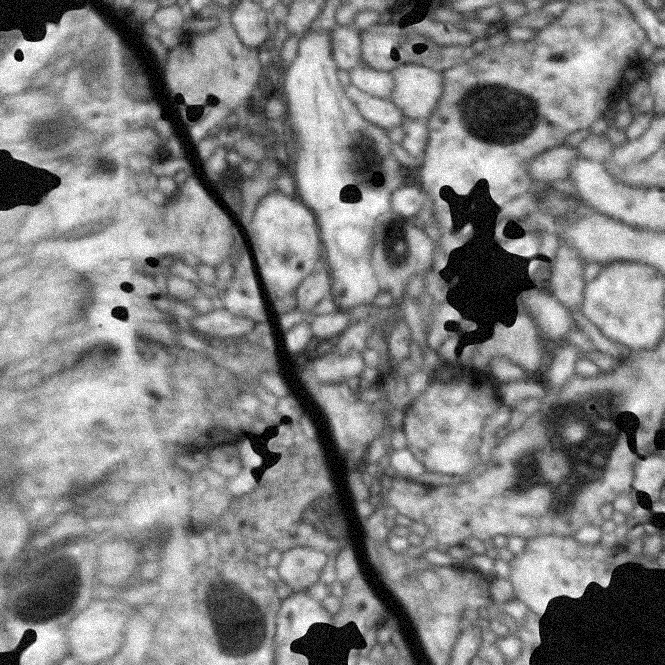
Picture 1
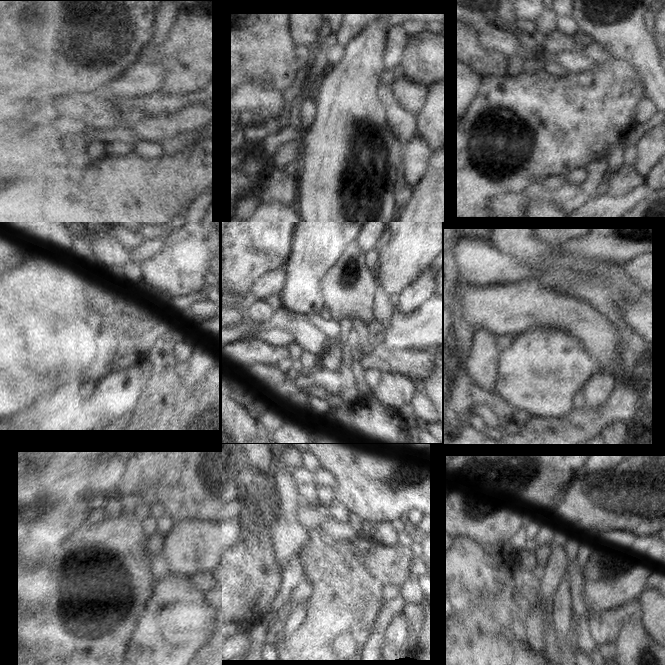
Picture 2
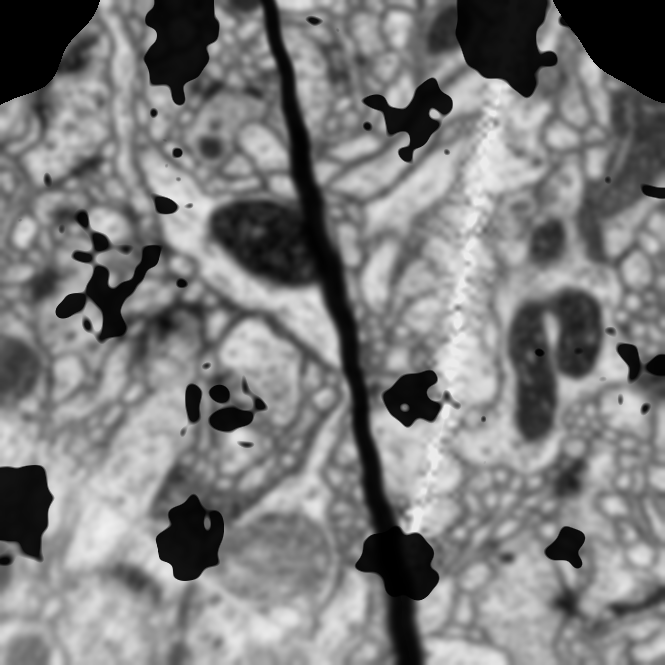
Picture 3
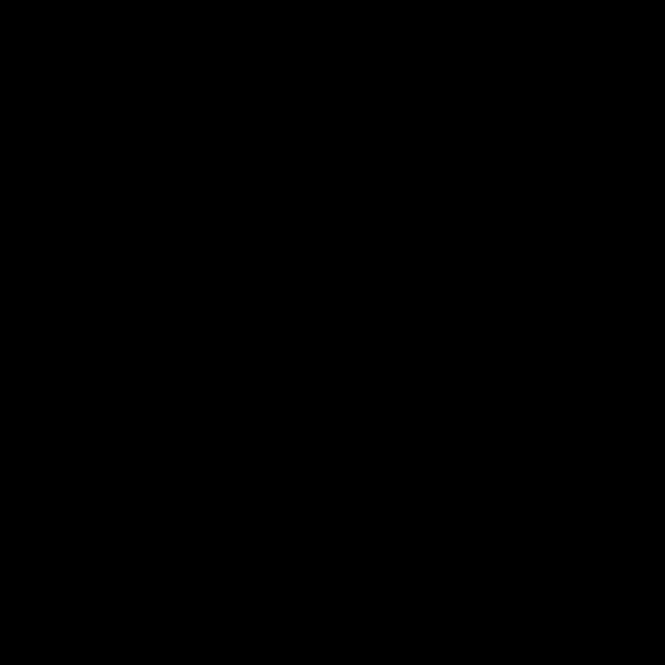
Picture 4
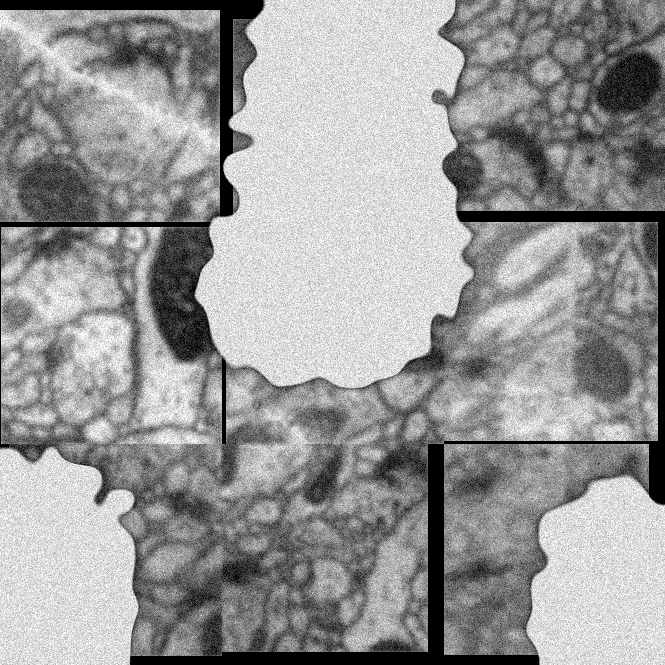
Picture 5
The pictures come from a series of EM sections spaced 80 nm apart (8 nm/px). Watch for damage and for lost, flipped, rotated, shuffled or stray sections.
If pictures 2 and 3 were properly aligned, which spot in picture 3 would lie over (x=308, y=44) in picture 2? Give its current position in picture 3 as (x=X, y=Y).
(x=123, y=233)

